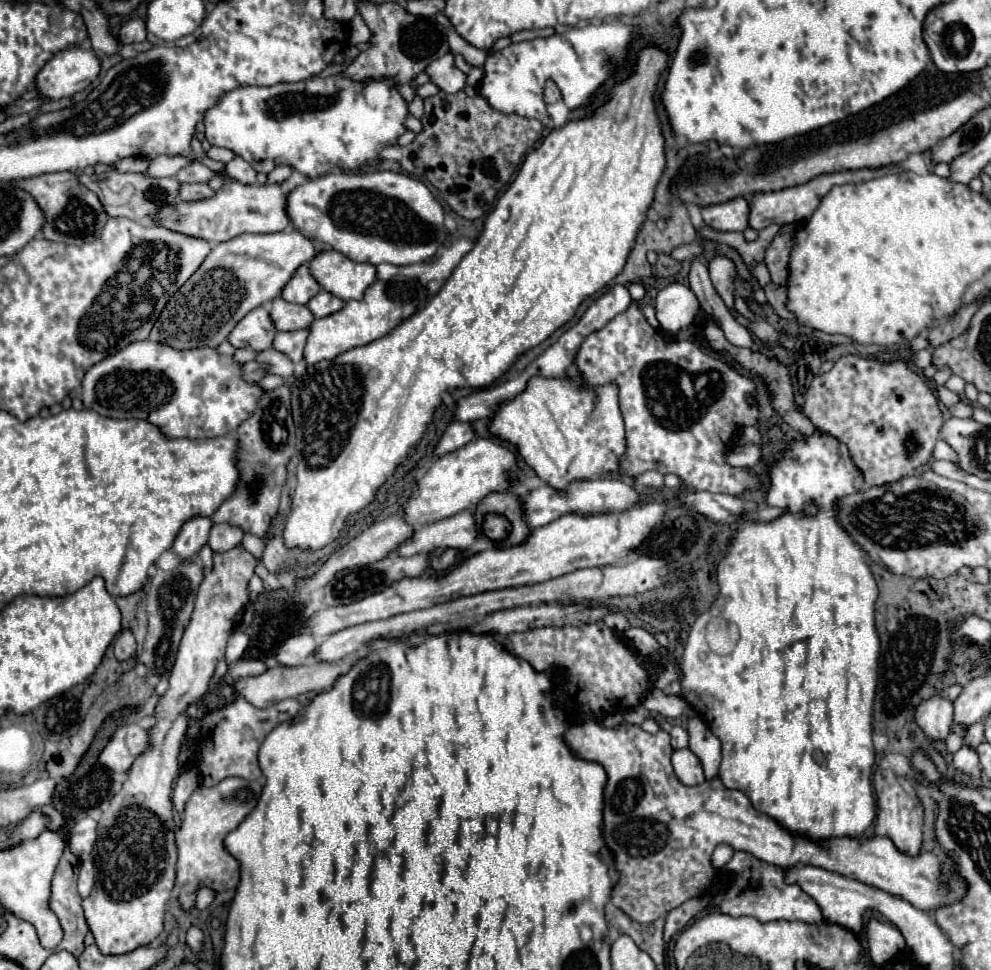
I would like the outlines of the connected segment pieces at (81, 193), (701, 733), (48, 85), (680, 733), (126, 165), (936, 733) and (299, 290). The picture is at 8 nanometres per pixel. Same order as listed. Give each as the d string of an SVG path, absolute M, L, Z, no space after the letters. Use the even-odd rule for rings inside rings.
M47 173L47 175L23 179L17 183L17 187L31 191L39 207L43 207L47 215L47 223L43 225L41 233L49 241L61 241L61 243L71 243L71 245L83 245L87 241L95 241L101 235L101 229L109 219L103 205L99 207L97 195L89 191L85 185L81 185L77 181L77 175L73 173ZM69 205L71 205L71 211L69 211Z
M687 717L687 731L689 731L689 751L693 751L705 771L705 779L713 781L719 773L721 763L721 743L711 735L709 727L699 717Z
M69 47L59 51L37 75L43 97L61 99L89 87L101 73L101 59L93 49Z
M673 727L669 735L671 735L671 747L673 749L687 747L687 731L683 727Z
M127 157L121 159L119 163L115 163L117 171L145 171L149 167L149 159L147 157Z
M935 695L935 699L927 699L927 703L917 707L915 723L927 739L933 743L943 743L951 731L951 715L953 703L941 695Z
M303 265L299 267L299 271L293 275L291 283L287 283L287 287L283 289L283 299L289 303L299 303L299 305L307 305L307 301L311 297L315 297L321 291L321 285L315 281L315 277L311 275L309 267Z

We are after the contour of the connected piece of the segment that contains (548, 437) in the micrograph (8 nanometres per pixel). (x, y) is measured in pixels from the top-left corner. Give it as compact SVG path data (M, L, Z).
M533 377L527 389L511 401L501 403L491 421L491 433L515 445L521 457L535 473L551 487L567 487L575 479L591 479L595 475L607 477L615 471L615 459L623 455L623 417L619 415L619 397L615 387L595 387L595 391L583 391L569 379L543 379Z

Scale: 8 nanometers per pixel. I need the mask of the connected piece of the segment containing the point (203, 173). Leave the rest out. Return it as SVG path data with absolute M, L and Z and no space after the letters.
M191 161L177 173L177 179L181 183L209 183L213 177L215 177L215 171L209 169L207 165L201 165L199 161Z

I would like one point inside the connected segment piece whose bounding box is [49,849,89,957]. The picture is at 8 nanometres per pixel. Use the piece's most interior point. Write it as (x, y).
(65, 901)

